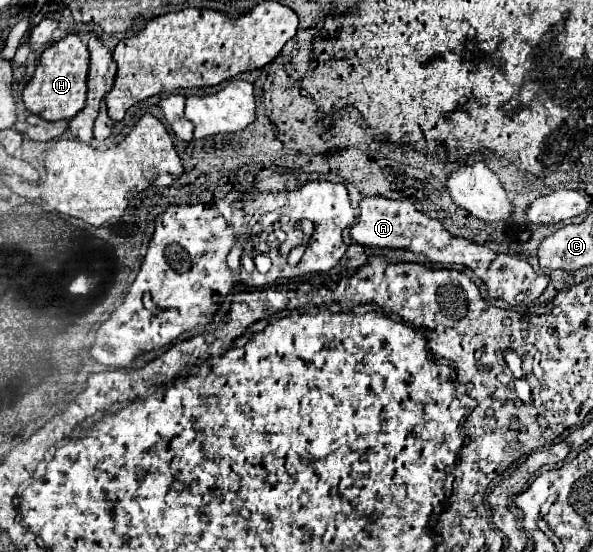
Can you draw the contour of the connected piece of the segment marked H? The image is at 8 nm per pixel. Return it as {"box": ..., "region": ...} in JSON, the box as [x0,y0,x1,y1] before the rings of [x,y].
{"box":[22,33,90,121],"region":[[[72,33],[64,39],[60,39],[58,43],[54,43],[52,47],[48,47],[42,53],[42,59],[36,67],[34,77],[30,79],[30,83],[26,85],[26,89],[22,93],[26,109],[34,115],[44,117],[46,121],[58,121],[58,119],[70,121],[72,117],[76,117],[76,113],[82,111],[86,105],[88,63],[90,63],[90,55],[80,39],[80,35]]]}

